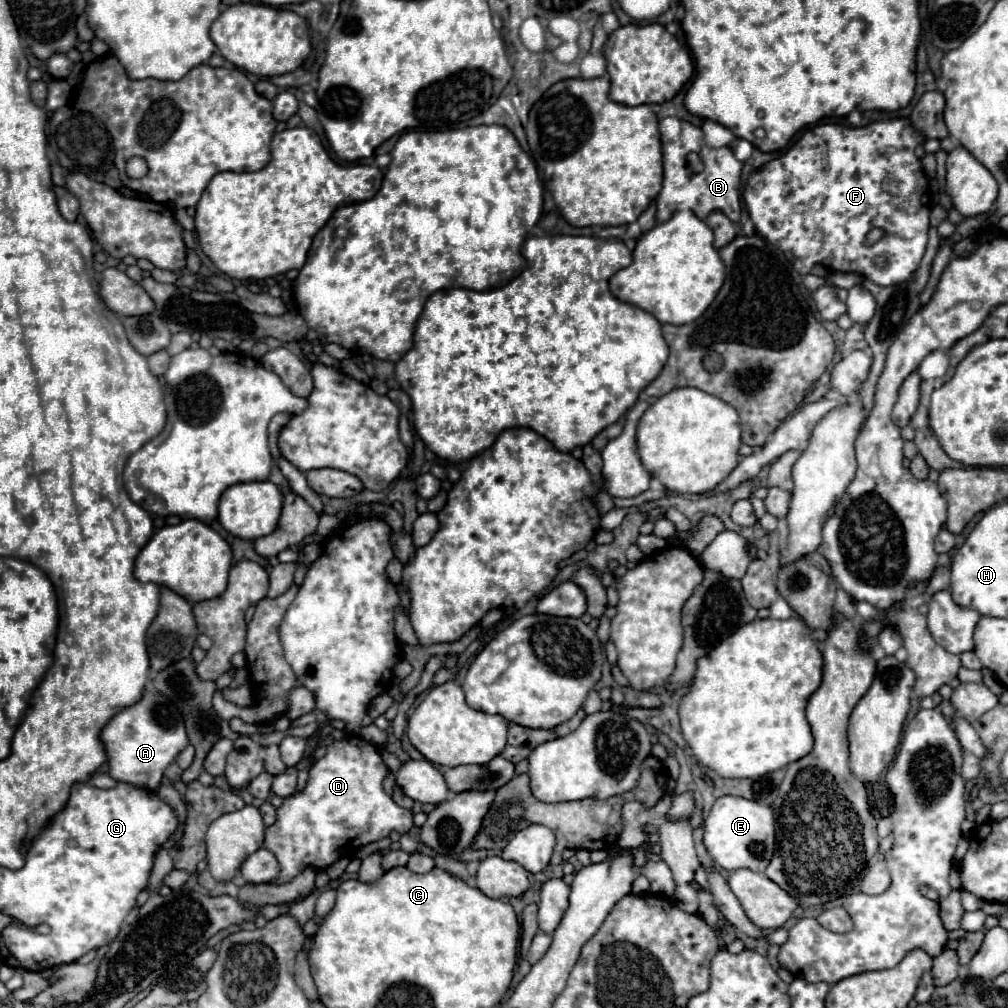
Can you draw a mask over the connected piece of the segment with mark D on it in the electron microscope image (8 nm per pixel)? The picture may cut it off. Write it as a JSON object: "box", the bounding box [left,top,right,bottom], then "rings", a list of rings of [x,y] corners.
{"box":[264,737,414,883],"rings":[[[348,737],[328,745],[328,753],[310,769],[308,785],[304,787],[304,791],[300,795],[286,797],[282,807],[278,809],[276,823],[272,827],[266,827],[264,847],[270,849],[280,863],[280,877],[274,883],[286,883],[300,875],[304,869],[318,869],[316,865],[322,865],[322,869],[326,869],[342,857],[354,857],[364,845],[380,841],[392,831],[398,831],[400,835],[408,833],[414,827],[414,815],[410,809],[398,807],[384,791],[386,775],[388,767],[384,765],[380,751],[362,737]]]}

